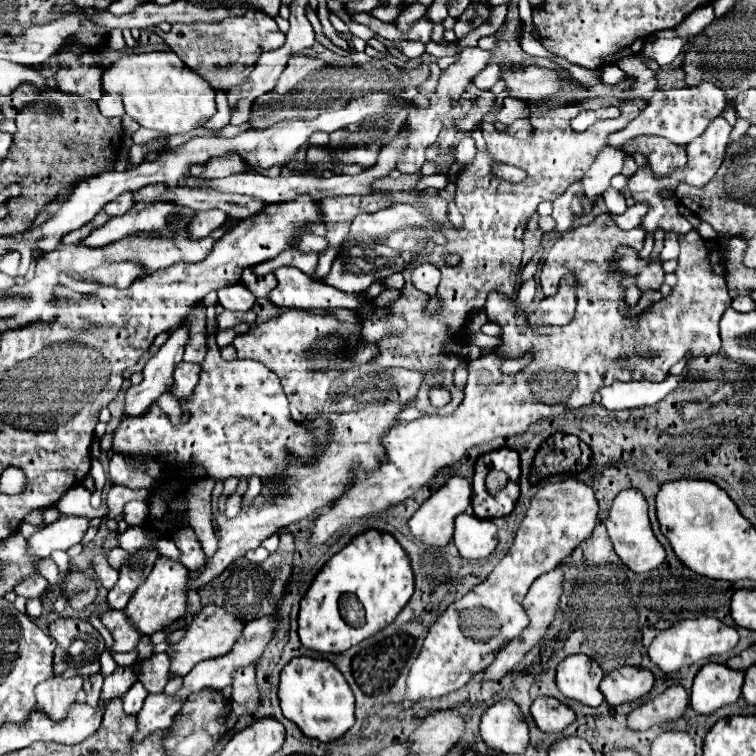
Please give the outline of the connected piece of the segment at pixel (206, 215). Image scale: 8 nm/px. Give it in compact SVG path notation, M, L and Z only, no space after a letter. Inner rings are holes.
M211 209L196 212L194 219L188 229L193 234L193 240L201 240L212 230L220 227L225 222L227 215L219 209Z

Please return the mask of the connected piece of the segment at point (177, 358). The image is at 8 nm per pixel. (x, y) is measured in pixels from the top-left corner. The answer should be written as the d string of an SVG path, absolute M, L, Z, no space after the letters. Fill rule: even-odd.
M187 324L173 330L169 340L159 348L159 352L149 358L149 362L143 368L143 382L131 386L125 394L125 414L145 414L149 406L173 386L173 370L183 358L183 348L189 340L187 332Z

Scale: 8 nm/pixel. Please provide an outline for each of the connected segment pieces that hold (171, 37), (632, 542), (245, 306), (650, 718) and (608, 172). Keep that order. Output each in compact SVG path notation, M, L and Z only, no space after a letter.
M261 10L221 24L173 24L169 32L161 32L159 36L195 74L209 80L215 90L227 90L241 84L251 74L261 52L277 50L285 42L285 34L279 32L277 22Z
M635 488L619 492L617 498L613 500L613 506L611 506L609 516L607 516L607 532L609 532L609 538L613 542L615 554L633 572L649 572L665 560L665 550L657 542L657 538L653 536L653 530L651 530L651 524L647 518L647 500Z
M241 282L223 286L217 296L219 296L219 304L223 304L223 308L239 310L239 312L247 312L257 300Z
M671 686L657 698L641 704L627 716L627 724L633 732L645 732L665 722L677 722L689 706L689 694L683 686Z
M605 146L597 154L595 162L583 176L583 192L589 200L595 200L595 196L603 194L609 180L615 174L621 174L621 168L623 168L623 162L627 156L629 156L629 152L625 150L625 146L619 146L619 148Z

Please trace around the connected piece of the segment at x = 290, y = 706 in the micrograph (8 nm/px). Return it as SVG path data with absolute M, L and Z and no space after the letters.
M295 658L281 670L279 700L283 716L299 726L307 738L319 742L339 740L355 724L355 698L347 680L341 672L327 660L313 658Z

